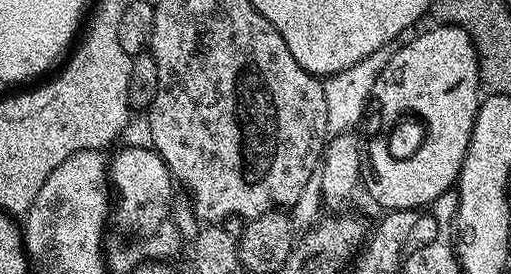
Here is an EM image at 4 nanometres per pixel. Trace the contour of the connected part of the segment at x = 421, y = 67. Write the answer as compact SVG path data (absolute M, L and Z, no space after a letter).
M432 25L429 31L414 36L405 47L397 46L386 69L378 74L371 98L385 116L415 108L427 120L431 132L422 141L416 159L418 170L424 174L421 179L408 183L409 170L388 161L384 169L373 171L369 193L385 212L427 208L442 193L455 188L480 108L482 88L476 50L470 37L461 27Z

